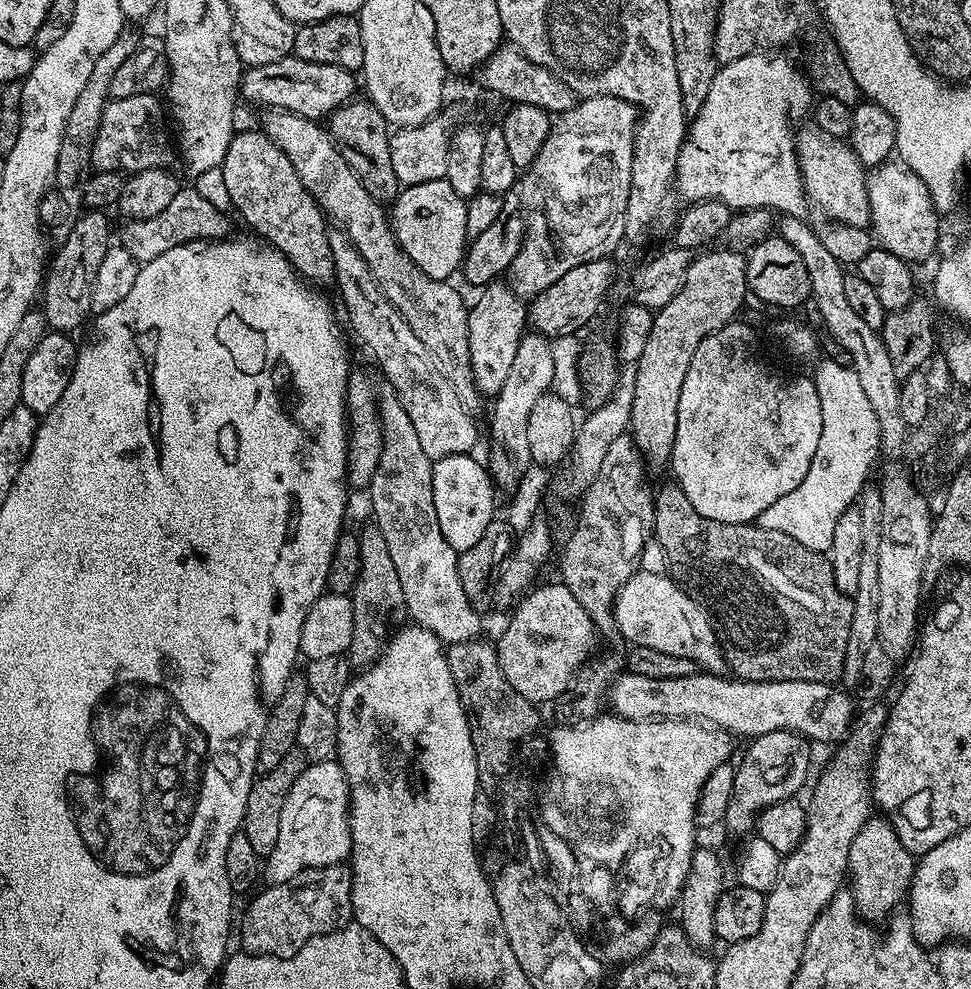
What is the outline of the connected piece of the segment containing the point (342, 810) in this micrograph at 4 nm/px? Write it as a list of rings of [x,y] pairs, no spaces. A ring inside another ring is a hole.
[[[313,760],[290,786],[278,829],[278,843],[263,861],[262,876],[269,885],[290,882],[302,870],[343,864],[352,854],[352,835],[348,825],[348,779],[339,760]]]

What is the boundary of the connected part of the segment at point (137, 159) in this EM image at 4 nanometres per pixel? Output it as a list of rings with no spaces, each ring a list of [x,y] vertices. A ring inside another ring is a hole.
[[[147,92],[134,94],[130,98],[109,99],[102,114],[102,126],[98,126],[98,138],[94,138],[92,151],[92,166],[97,172],[118,172],[121,174],[135,174],[151,168],[168,168],[174,160],[174,140],[168,137],[166,108],[159,95]]]

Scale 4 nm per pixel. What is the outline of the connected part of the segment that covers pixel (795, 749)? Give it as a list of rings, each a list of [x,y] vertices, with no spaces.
[[[774,730],[751,741],[744,757],[735,765],[733,794],[725,810],[723,823],[732,832],[751,833],[757,827],[759,813],[783,800],[793,798],[808,780],[808,767],[812,764],[813,745],[796,732]]]

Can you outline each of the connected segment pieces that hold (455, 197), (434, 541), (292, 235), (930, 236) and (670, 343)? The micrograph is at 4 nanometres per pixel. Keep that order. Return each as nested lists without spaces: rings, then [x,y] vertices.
[[[435,180],[421,184],[409,184],[401,191],[400,195],[390,205],[390,219],[392,233],[400,243],[402,249],[411,260],[420,267],[430,278],[435,280],[448,280],[452,275],[457,275],[458,269],[464,263],[466,245],[470,237],[467,232],[468,205],[465,197],[460,196],[448,180]]]
[[[387,382],[379,385],[378,405],[382,450],[366,495],[372,499],[372,512],[376,515],[374,526],[382,530],[382,538],[386,538],[386,546],[390,546],[394,570],[398,570],[398,579],[402,581],[407,615],[411,619],[413,616],[419,627],[433,632],[445,645],[477,639],[481,635],[482,616],[466,602],[462,581],[458,578],[458,553],[442,535],[434,510],[434,461],[422,450],[409,415]]]
[[[263,130],[237,131],[219,169],[231,207],[257,232],[253,233],[277,248],[305,281],[316,286],[331,285],[336,271],[328,241],[329,223],[306,186],[302,186],[302,178],[298,178],[298,170],[294,170],[290,158],[274,146],[272,139]]]
[[[903,162],[892,163],[882,163],[867,173],[872,215],[870,228],[887,252],[909,262],[924,260],[936,248],[941,217],[922,178],[918,178],[918,174],[911,172]]]
[[[716,248],[704,250],[693,259],[692,265],[686,270],[680,288],[652,317],[650,338],[642,346],[642,354],[635,362],[636,378],[634,380],[634,406],[630,406],[630,435],[638,450],[644,456],[644,463],[649,469],[669,467],[674,450],[674,430],[678,430],[678,398],[682,398],[682,382],[686,382],[686,370],[690,370],[690,362],[698,350],[702,338],[714,334],[722,326],[733,323],[737,319],[736,311],[744,304],[744,295],[750,289],[746,278],[748,261],[745,253],[740,250]]]

